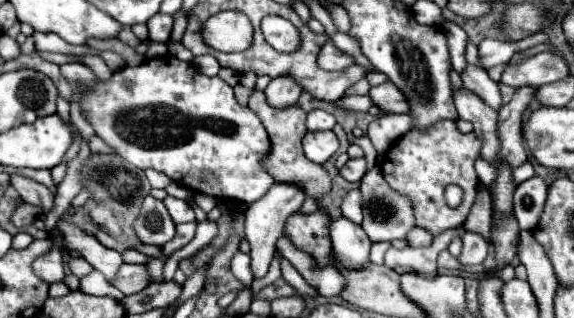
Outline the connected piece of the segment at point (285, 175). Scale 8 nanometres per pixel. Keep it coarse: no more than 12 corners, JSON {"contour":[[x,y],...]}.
{"contour":[[263,91],[249,107],[269,131],[265,159],[275,181],[301,183],[321,199],[331,179],[301,149],[307,113],[271,107]]}

